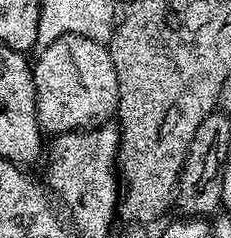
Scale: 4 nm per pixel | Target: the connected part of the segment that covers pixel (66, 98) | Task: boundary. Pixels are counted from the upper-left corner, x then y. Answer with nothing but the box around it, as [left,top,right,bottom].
[34,34,120,136]

